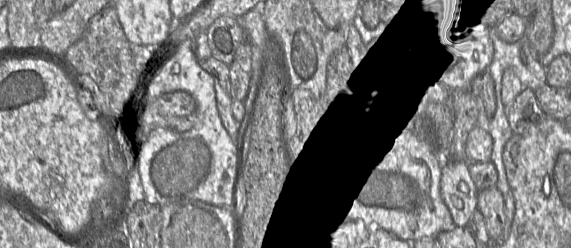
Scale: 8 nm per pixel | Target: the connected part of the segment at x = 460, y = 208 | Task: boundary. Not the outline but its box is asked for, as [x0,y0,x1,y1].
[440,160,478,226]

